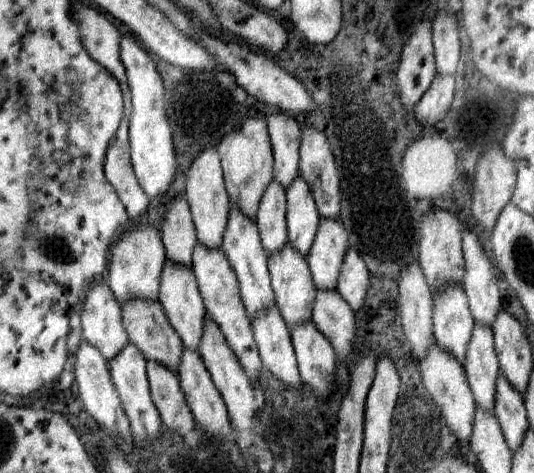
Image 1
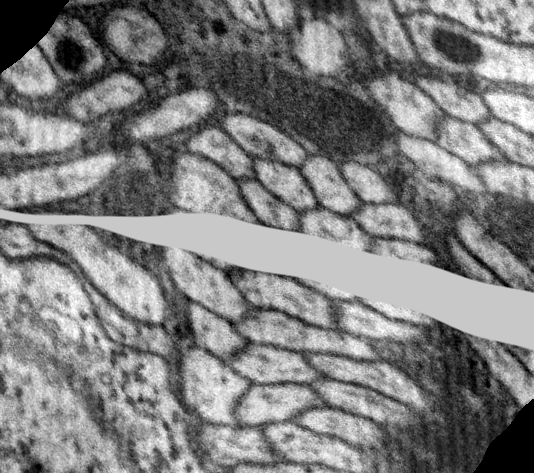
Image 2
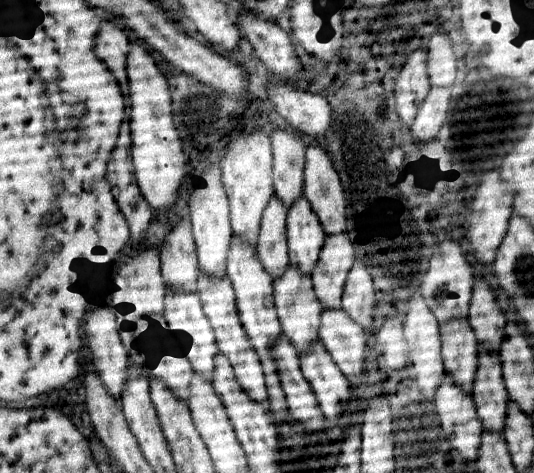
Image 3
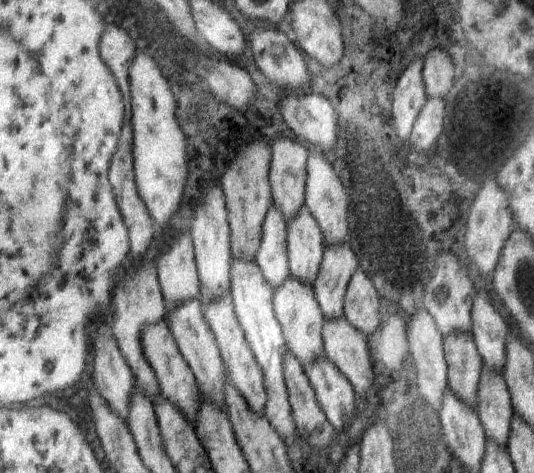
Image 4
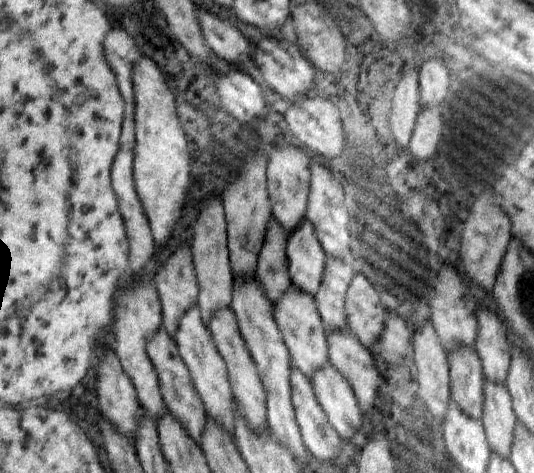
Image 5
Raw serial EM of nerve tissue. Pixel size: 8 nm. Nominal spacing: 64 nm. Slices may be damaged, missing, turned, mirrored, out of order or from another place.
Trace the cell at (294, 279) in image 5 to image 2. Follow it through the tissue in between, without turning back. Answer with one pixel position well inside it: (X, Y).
(288, 183)

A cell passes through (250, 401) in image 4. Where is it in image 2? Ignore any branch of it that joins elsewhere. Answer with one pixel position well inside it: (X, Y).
(273, 328)

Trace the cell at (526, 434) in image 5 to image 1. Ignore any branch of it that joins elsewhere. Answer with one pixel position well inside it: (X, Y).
(510, 410)

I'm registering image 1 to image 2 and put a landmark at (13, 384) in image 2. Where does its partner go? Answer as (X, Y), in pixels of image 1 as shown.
(5, 127)

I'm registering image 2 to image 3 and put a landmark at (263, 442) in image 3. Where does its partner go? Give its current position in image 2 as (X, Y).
(419, 390)

